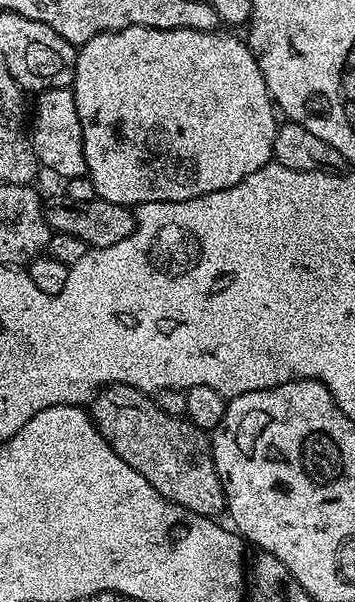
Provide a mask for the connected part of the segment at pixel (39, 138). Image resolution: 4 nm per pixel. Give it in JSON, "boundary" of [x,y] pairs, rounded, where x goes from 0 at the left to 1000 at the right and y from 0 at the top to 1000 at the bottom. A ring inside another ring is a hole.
{"boundary":[[[206,146],[130,148],[104,156],[90,181],[90,201],[96,194],[96,214],[82,216],[85,243],[107,261],[110,276],[121,282],[144,281],[172,297],[203,294],[239,294],[242,259],[237,257],[237,224],[225,191],[214,184],[214,164]]]}

